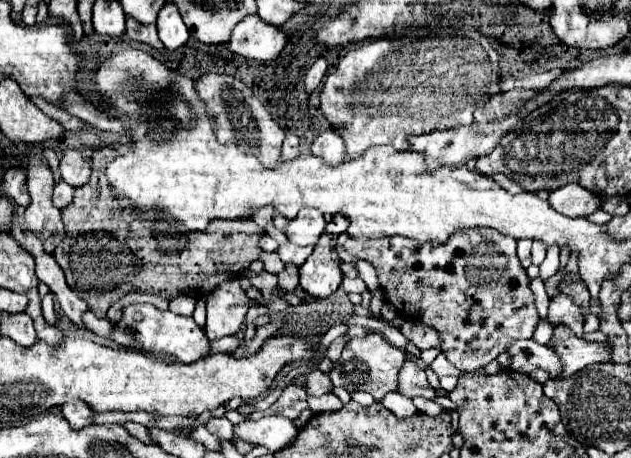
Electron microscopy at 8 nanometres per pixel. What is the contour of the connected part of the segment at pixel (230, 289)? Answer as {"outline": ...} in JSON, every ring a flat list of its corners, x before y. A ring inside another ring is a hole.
{"outline":[[239,278,229,280,215,288,215,292,207,298,207,324,205,332,209,340,217,340,223,336,235,334,235,310,237,310,237,326,243,324,243,319,249,308,249,300,245,291,241,290]]}

